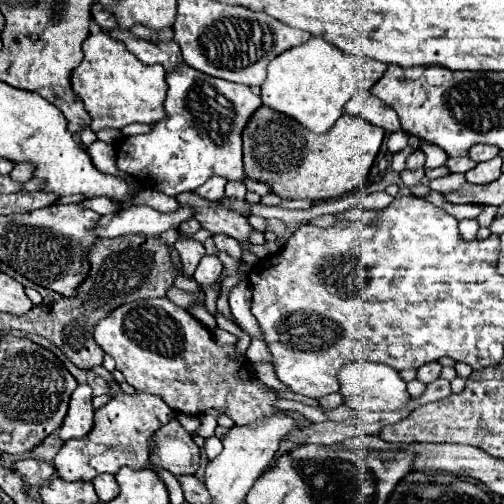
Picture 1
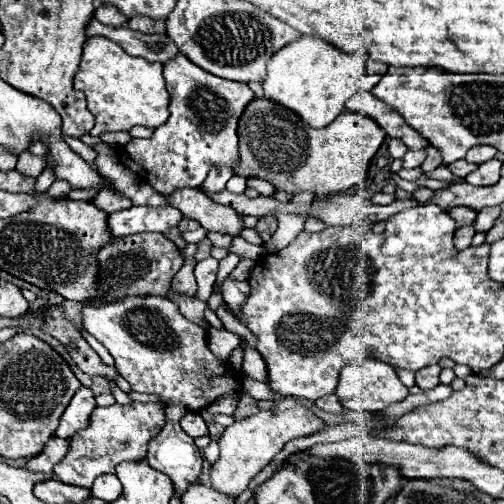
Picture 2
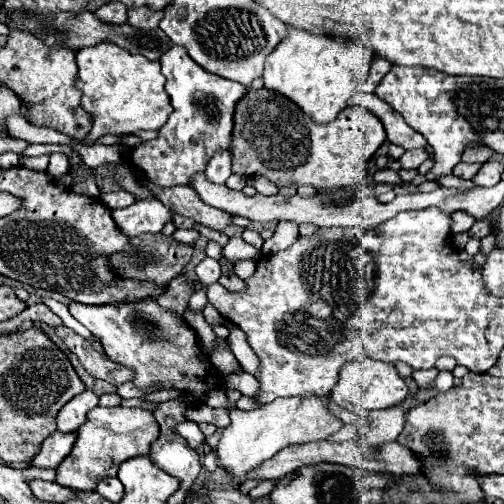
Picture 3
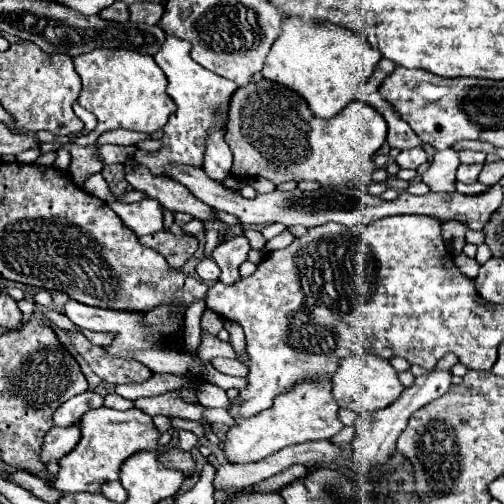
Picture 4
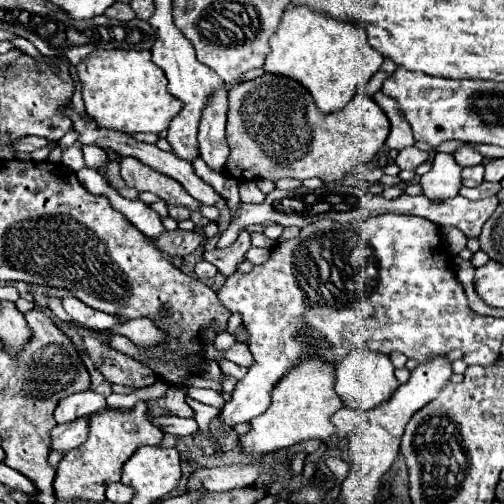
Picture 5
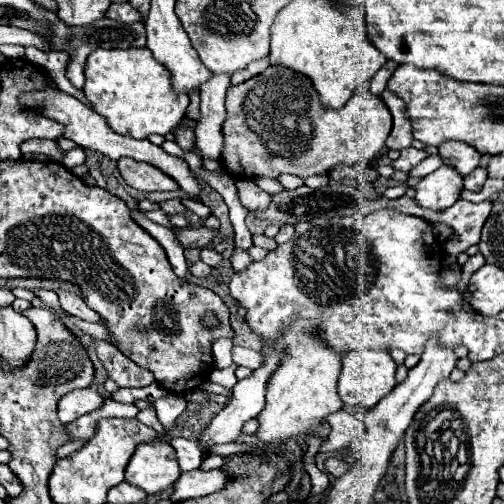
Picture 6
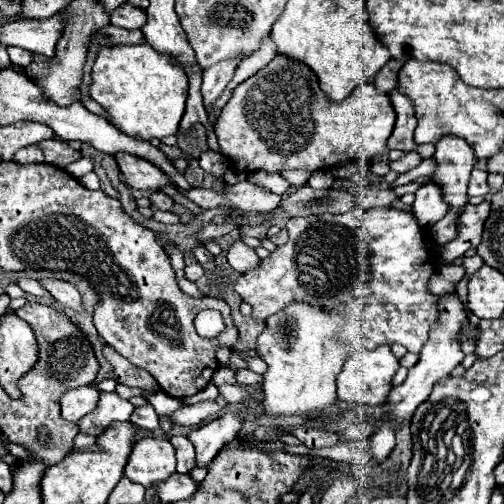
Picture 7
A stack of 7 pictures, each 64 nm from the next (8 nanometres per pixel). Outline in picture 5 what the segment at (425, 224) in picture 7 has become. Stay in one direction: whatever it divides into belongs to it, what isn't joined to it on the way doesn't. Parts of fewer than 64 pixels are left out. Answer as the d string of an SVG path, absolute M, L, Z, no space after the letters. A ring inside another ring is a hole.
M440 152L434 158L432 170L420 178L420 186L422 186L422 194L430 200L442 202L454 198L462 188L460 166L456 164L456 160L452 160L450 154Z

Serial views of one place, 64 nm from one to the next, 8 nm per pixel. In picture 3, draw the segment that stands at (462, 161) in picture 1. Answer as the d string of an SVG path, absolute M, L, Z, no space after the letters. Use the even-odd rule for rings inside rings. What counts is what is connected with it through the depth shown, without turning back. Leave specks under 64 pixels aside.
M460 162L460 164L456 164L456 168L454 168L454 176L460 176L460 178L464 178L464 180L472 180L474 174L480 170L480 166L482 166L482 164L466 164L466 162Z

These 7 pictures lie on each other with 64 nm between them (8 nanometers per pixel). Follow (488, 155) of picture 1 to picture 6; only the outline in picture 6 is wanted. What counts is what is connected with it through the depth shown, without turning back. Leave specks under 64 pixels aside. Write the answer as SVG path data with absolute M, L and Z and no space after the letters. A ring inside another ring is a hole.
M446 140L444 144L438 146L438 150L444 164L450 164L452 168L456 168L456 172L462 178L466 178L480 162L480 154L472 146L460 140Z

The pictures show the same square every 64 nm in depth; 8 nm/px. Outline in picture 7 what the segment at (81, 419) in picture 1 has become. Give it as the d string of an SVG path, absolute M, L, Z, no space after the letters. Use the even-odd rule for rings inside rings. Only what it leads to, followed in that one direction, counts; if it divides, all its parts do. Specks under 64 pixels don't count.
M92 384L76 388L76 390L68 390L60 400L64 420L78 422L80 418L84 418L88 412L92 412L92 408L96 408L98 396L100 392Z

